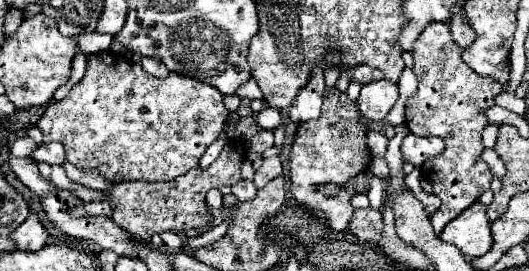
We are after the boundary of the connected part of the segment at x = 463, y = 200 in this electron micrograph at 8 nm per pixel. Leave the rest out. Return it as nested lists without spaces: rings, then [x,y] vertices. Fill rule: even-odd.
[[[445,22],[429,24],[415,40],[413,72],[417,76],[417,92],[409,96],[405,104],[405,124],[415,136],[439,136],[445,140],[445,152],[429,158],[421,166],[423,180],[431,180],[433,192],[441,198],[441,208],[431,216],[435,234],[439,236],[447,222],[459,212],[467,210],[479,196],[489,190],[493,174],[481,158],[485,150],[481,132],[487,126],[485,110],[495,104],[495,96],[503,92],[503,84],[487,80],[477,72],[471,72],[461,58],[461,48],[455,44],[449,26]]]

